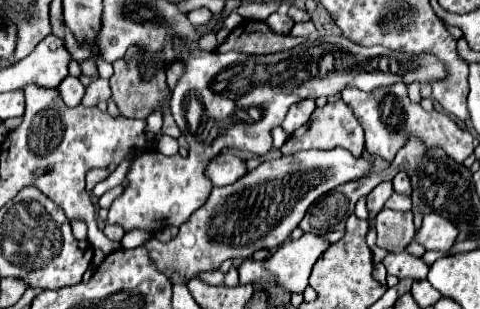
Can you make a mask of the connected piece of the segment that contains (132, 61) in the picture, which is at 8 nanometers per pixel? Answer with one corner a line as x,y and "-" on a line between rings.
133,45
129,48
129,51
121,59
117,59
113,63
113,77
109,79
109,85
111,85
111,93
113,93
113,99
119,107
119,113
123,117
135,117
135,119
145,119
149,115
149,111
153,111
161,99
165,99
165,115
163,115
163,135
169,135
169,137
179,137
181,131
179,127
175,125
171,113
169,113
169,91
167,85
165,85
165,69
161,67
161,61
155,63
155,75
151,79
143,79
143,73
141,73
141,65
145,65
145,51
139,49
139,47

